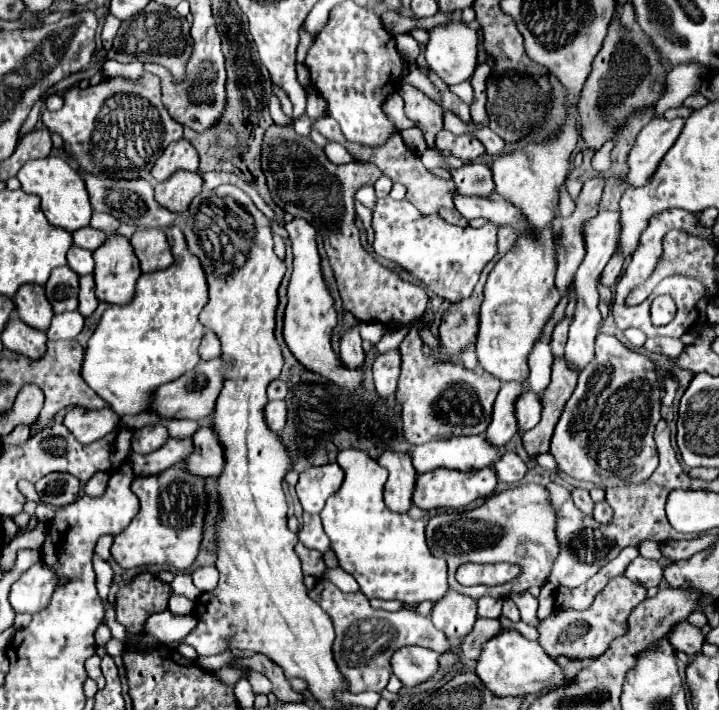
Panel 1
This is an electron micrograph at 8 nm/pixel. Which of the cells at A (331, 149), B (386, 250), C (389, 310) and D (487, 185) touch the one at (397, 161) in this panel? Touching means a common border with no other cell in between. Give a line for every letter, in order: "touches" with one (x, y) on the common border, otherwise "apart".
A: touches (343, 147)
B: touches (418, 209)
C: touches (371, 163)
D: touches (452, 182)

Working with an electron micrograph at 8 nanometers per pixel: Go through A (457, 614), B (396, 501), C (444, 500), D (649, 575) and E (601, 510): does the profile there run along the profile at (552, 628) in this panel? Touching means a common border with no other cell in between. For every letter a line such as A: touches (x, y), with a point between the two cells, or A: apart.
A: apart
B: apart
C: apart
D: touches (635, 581)
E: apart

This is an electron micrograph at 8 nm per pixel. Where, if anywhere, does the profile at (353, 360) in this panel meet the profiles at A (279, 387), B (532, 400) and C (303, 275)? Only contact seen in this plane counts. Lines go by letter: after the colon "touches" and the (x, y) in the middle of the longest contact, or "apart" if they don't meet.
A: apart
B: apart
C: touches (348, 366)

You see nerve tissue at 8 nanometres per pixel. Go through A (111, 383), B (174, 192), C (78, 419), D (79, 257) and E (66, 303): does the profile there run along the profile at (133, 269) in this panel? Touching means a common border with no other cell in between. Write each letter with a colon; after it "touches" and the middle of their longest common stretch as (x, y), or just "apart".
A: touches (133, 296)
B: apart
C: apart
D: touches (94, 263)
E: apart

